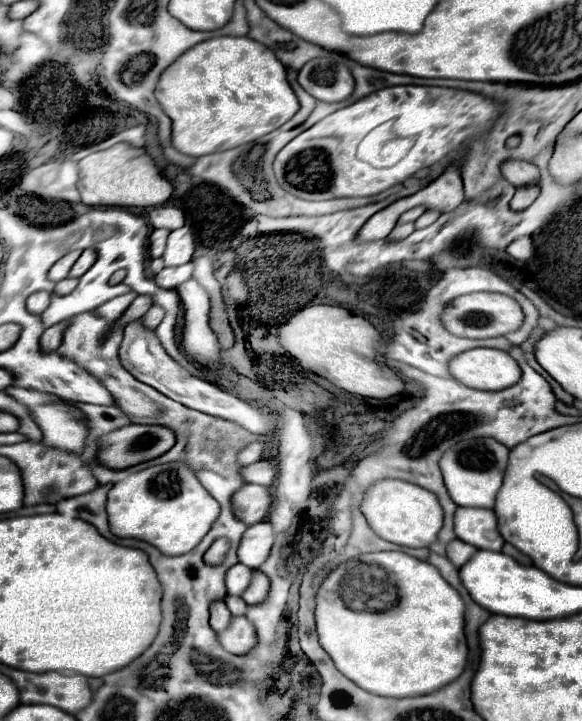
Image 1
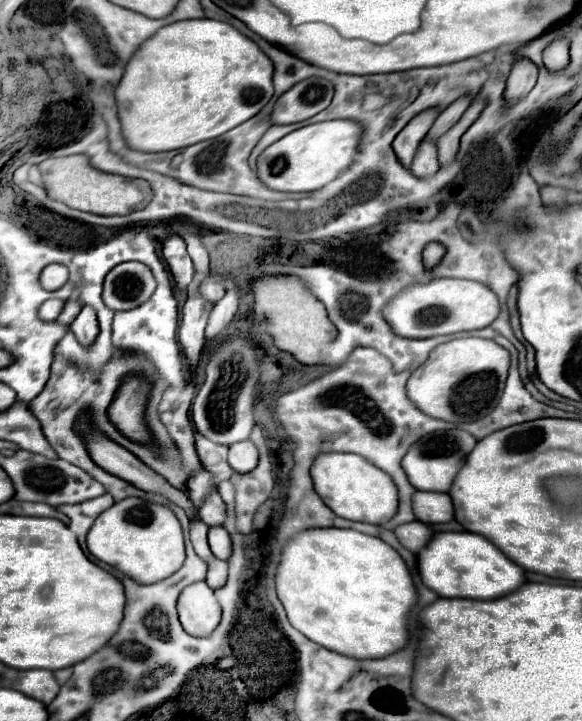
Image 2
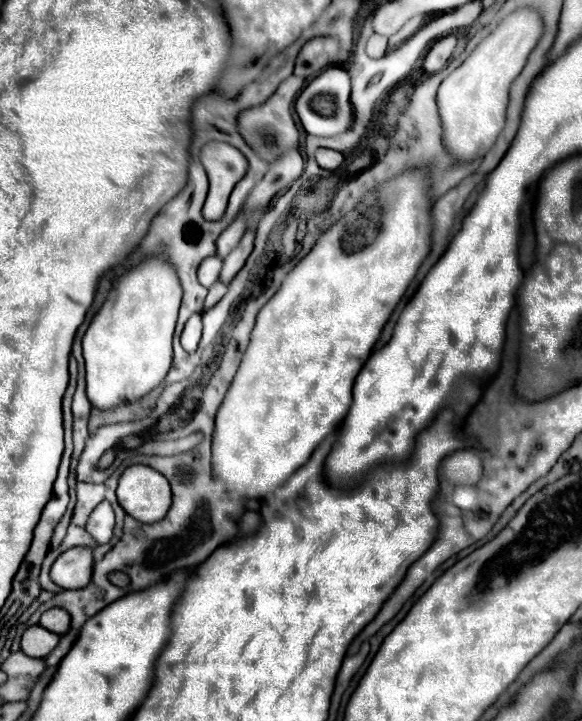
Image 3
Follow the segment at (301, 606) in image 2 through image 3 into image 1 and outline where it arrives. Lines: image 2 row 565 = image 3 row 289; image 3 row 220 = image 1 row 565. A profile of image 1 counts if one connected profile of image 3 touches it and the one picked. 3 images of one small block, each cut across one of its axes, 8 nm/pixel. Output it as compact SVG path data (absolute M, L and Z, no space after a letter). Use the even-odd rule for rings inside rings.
M370 552L340 562L316 592L314 618L320 646L330 654L336 668L362 690L378 696L406 698L434 692L434 688L456 680L466 666L464 604L458 592L432 564L404 552Z

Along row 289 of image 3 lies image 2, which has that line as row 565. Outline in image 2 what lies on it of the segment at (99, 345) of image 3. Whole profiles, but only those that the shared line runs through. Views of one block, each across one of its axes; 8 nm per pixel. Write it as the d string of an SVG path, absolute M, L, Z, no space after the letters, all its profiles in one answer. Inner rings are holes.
M124 498L102 512L88 532L88 550L98 560L114 566L140 584L154 584L172 576L184 564L184 532L176 514L156 502Z

